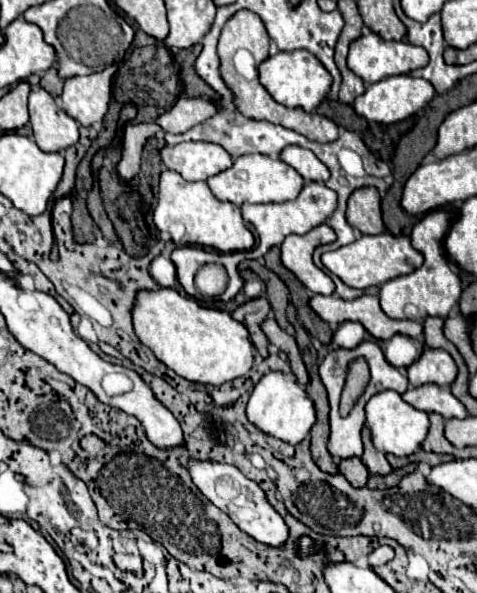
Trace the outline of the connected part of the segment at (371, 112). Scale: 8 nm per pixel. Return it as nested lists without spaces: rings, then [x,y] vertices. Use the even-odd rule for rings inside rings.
[[[393,75],[393,77],[385,77],[381,81],[377,81],[377,83],[367,85],[365,93],[355,99],[353,107],[355,107],[355,113],[359,117],[365,117],[367,121],[375,121],[375,123],[389,125],[389,123],[403,121],[403,119],[411,117],[413,113],[417,113],[419,109],[423,109],[431,101],[433,93],[435,93],[433,85],[429,81],[425,81],[423,77]]]

